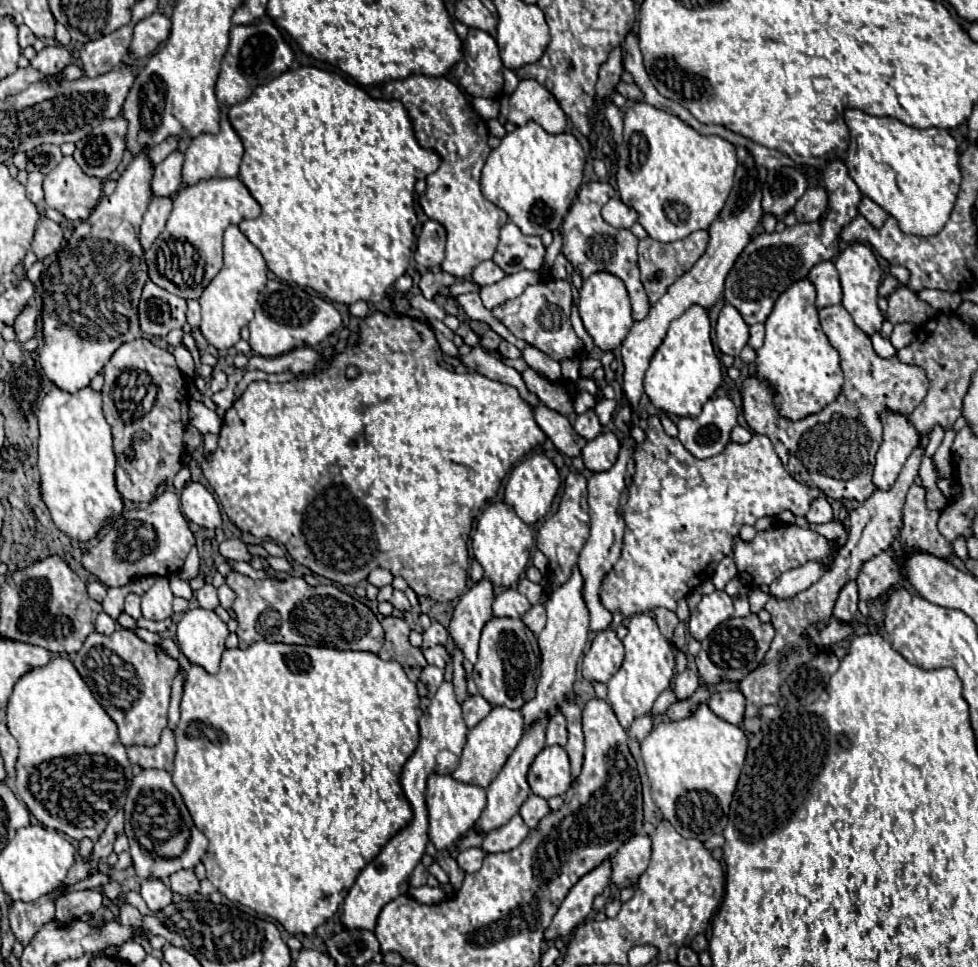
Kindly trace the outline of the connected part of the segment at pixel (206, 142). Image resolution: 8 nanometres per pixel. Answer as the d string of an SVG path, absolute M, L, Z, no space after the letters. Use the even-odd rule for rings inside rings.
M223 117L221 119L221 131L217 135L207 135L207 133L199 135L187 147L183 169L181 169L183 183L185 185L197 185L199 181L205 181L205 179L237 177L239 165L241 165L241 157L243 157L243 143L239 139L239 135L235 133L235 129L231 127L229 119Z

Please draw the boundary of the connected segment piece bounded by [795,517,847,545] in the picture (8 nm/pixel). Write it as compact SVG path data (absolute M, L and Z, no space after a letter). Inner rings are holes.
M797 517L795 525L811 529L811 531L817 531L817 533L825 535L831 541L839 541L839 545L843 545L845 539L847 539L847 533L845 533L845 527L843 527L841 521L831 521L831 523L825 523L825 525L815 525L815 523L809 523L805 517Z

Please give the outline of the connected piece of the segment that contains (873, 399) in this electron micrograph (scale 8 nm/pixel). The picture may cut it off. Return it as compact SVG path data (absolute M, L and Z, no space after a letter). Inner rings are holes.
M843 305L819 309L819 321L823 333L841 355L841 369L845 373L843 393L823 411L801 421L787 421L779 417L769 385L751 377L743 383L743 413L755 433L771 439L779 459L797 481L817 487L831 499L855 499L863 503L875 491L871 469L875 467L875 453L883 441L879 415L885 409L909 415L927 395L929 381L917 365L907 365L899 357L879 357L873 351L869 335L853 323ZM863 425L867 429L867 441L863 441Z

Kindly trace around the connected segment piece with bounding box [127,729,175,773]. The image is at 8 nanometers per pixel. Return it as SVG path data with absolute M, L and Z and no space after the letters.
M165 729L155 747L131 747L127 749L127 755L129 761L141 769L163 769L171 773L175 759L175 735L173 731Z

